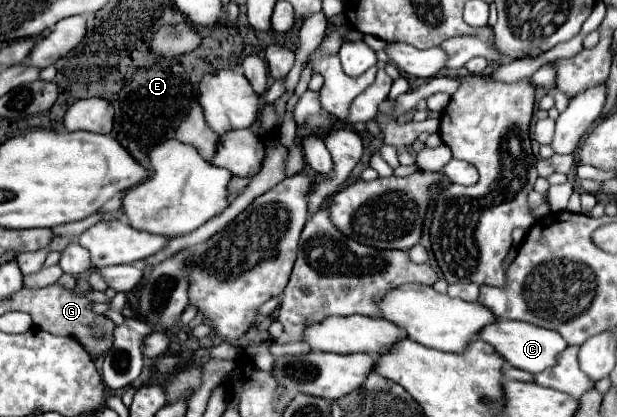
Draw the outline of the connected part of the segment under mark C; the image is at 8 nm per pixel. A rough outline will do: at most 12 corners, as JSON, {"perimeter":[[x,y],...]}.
{"perimeter":[[496,320],[478,334],[504,360],[538,374],[568,346],[558,332]]}

